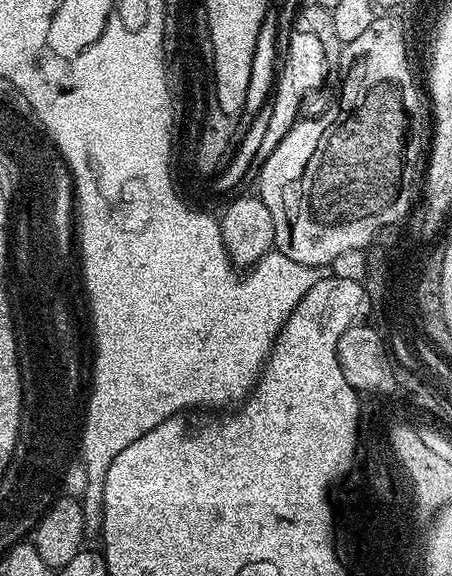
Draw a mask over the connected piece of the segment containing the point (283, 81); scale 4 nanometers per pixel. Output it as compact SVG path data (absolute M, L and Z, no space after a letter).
M292 30L287 33L286 39L288 39L288 53L285 56L283 53L282 63L278 68L278 75L274 81L274 91L270 97L270 107L267 109L266 130L262 130L262 138L256 151L256 160L260 162L263 162L275 150L278 142L295 126L301 115L300 103L303 102L304 95L314 91L323 82L324 75L329 75L330 72L326 66L326 58L322 54L322 46L318 43L316 35L302 34Z

